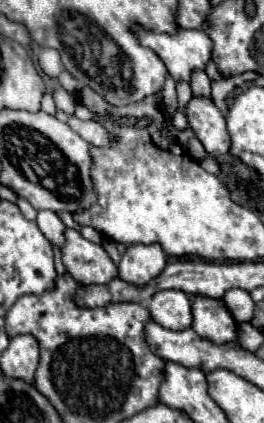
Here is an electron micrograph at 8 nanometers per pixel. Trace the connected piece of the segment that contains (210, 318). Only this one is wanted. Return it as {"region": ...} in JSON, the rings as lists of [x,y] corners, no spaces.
{"region":[[[197,296],[191,304],[193,308],[193,324],[191,328],[217,344],[237,342],[237,322],[225,304],[217,298]]]}

